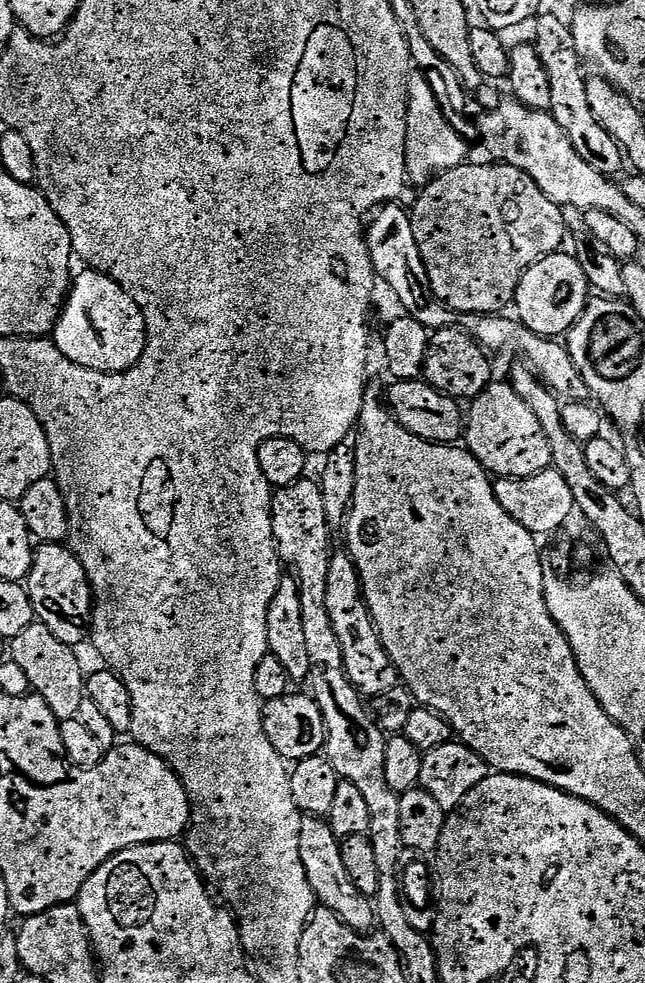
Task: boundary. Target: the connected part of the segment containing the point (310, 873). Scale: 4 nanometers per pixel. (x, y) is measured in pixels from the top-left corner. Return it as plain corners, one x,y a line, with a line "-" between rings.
305,815
300,821
300,857
306,870
306,878
312,887
312,895
317,901
324,903
323,907
333,912
346,926
356,932
365,934
377,927
378,912
373,901
363,896
354,886
350,874
346,874
346,862
342,862
342,840
334,834
327,819
319,816

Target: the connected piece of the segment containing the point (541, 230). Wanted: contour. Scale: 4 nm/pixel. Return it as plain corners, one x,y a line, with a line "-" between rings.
520,171
472,172
456,180
418,218
418,235
424,261
431,273
429,286
441,304
456,312
500,314
516,299
519,283
546,258
562,255
568,244
568,213
554,202
531,177

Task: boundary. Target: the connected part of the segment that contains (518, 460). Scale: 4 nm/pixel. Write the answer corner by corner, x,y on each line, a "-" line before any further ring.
493,382
471,401
472,417
466,420
467,451
493,477
521,480
537,476
552,468
550,442
542,430
534,410
518,398
511,383

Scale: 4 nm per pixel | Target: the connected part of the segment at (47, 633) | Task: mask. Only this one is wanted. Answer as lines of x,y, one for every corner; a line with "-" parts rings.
31,624
11,641
11,659
26,673
31,691
44,699
56,719
74,720
86,699
86,672
80,669
80,660
73,649
60,641
45,624

